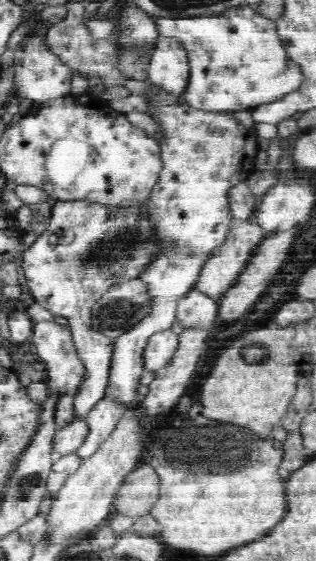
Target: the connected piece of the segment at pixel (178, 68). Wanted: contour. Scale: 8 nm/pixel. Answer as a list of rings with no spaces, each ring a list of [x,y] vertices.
[[[160,38],[150,59],[146,78],[151,85],[167,95],[183,97],[190,83],[190,65],[185,49],[174,39]]]

